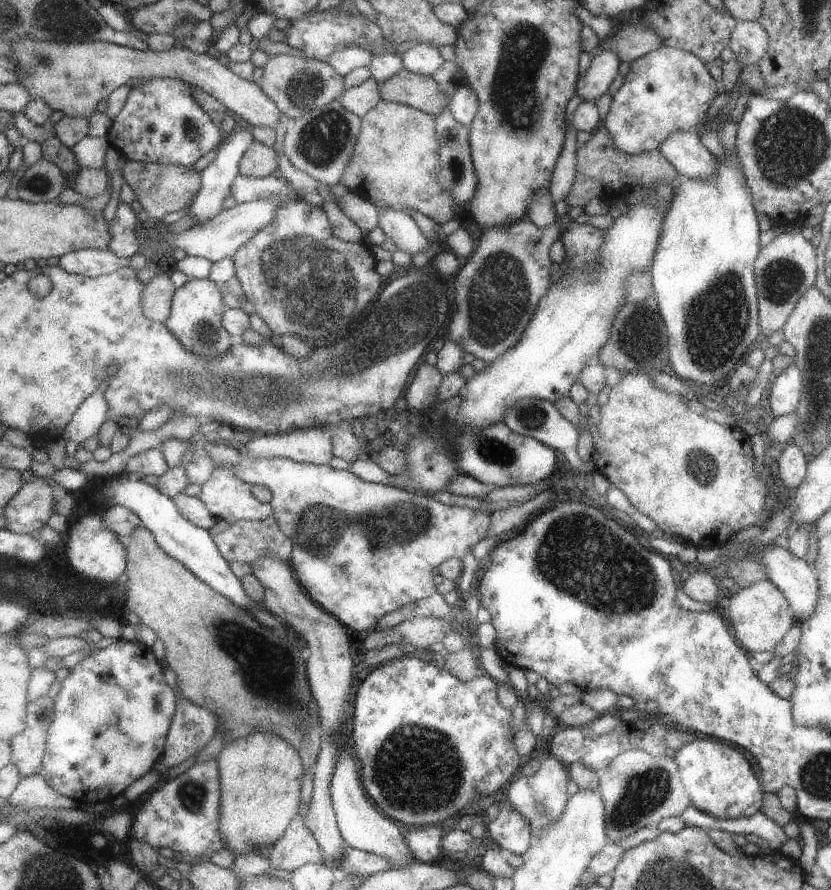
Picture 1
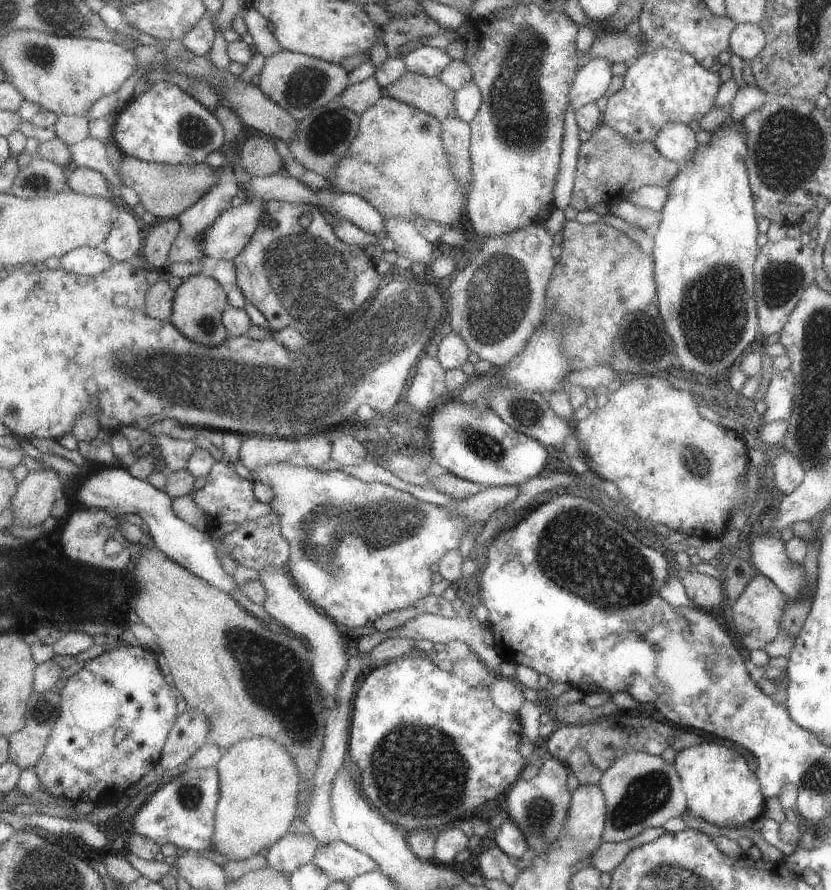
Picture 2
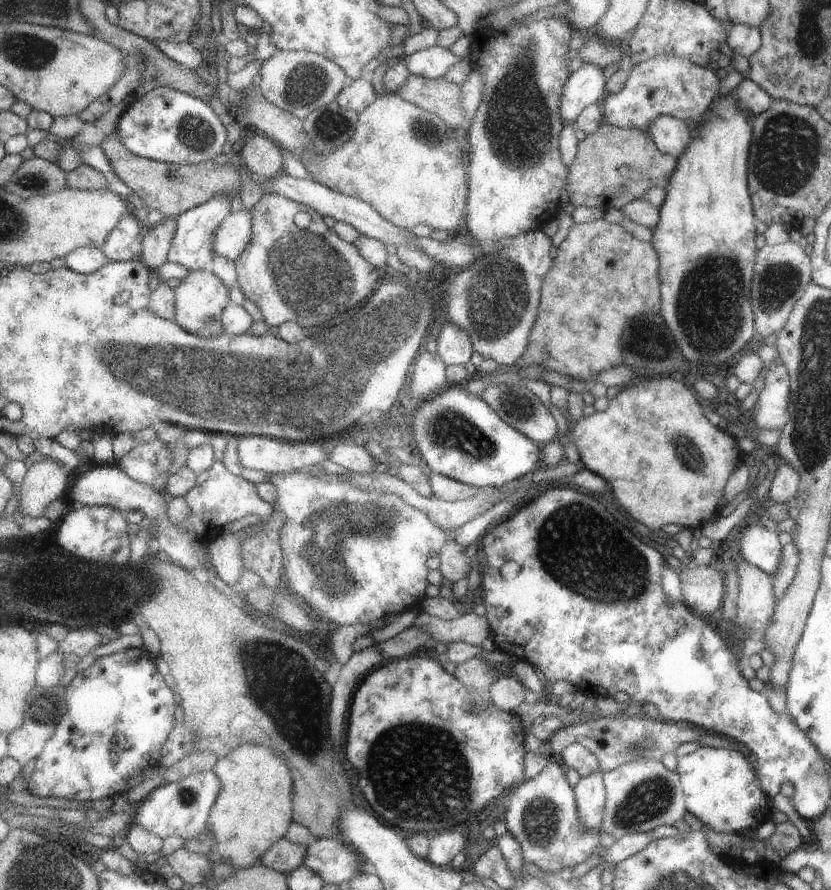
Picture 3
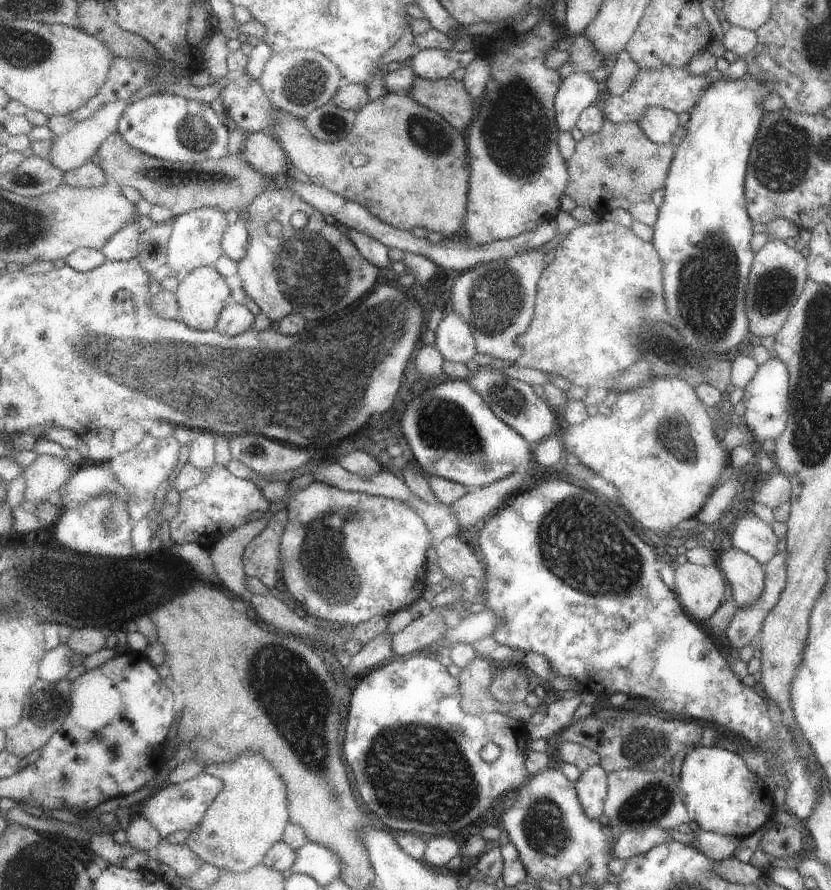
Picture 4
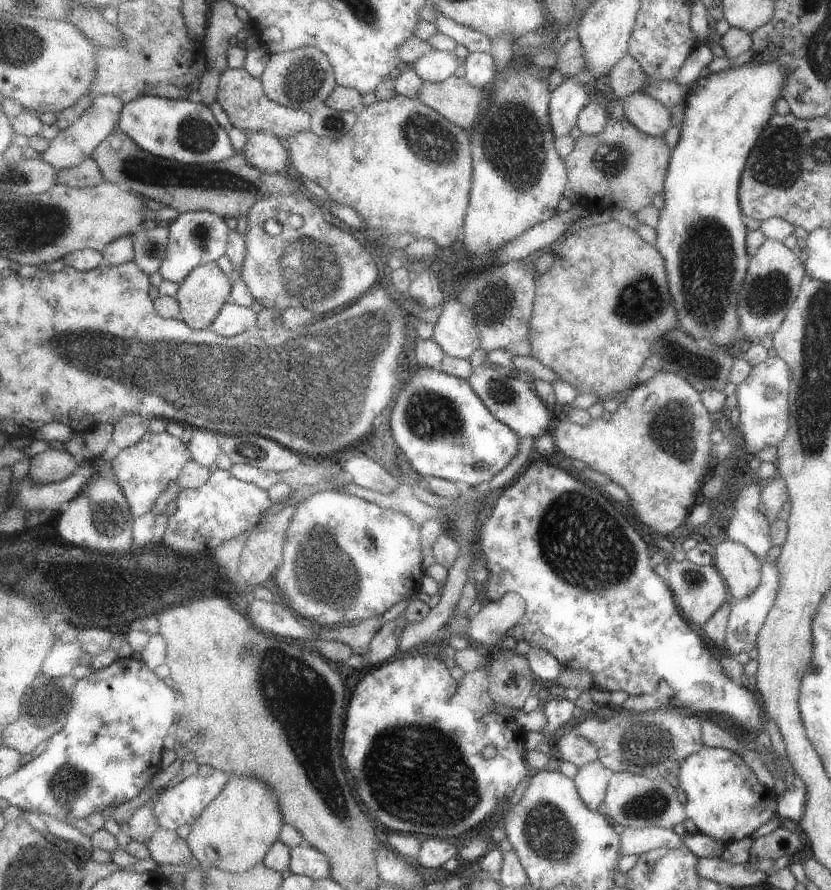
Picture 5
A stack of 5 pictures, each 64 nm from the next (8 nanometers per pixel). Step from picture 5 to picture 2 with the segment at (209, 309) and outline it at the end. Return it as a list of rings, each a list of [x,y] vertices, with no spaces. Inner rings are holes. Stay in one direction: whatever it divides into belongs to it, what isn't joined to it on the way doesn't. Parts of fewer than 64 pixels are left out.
[[[202,272],[185,278],[183,284],[176,288],[174,309],[170,322],[192,341],[207,346],[221,345],[229,336],[222,321],[223,313],[230,306],[228,292],[229,289],[226,289],[220,282]]]

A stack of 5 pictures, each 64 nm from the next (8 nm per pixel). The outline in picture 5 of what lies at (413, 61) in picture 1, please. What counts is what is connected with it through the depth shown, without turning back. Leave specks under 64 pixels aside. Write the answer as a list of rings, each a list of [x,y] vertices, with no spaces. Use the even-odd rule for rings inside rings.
[[[436,49],[417,58],[410,66],[423,81],[439,83],[453,77],[459,66],[464,66],[467,57],[461,58],[455,52],[442,52]]]

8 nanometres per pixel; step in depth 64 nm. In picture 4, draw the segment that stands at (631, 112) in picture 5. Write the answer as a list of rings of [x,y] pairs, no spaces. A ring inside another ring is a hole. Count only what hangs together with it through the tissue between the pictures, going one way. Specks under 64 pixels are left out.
[[[647,106],[647,110],[643,110],[641,118],[637,120],[637,125],[648,140],[659,146],[672,146],[671,137],[679,127],[677,116],[673,112],[657,106]]]

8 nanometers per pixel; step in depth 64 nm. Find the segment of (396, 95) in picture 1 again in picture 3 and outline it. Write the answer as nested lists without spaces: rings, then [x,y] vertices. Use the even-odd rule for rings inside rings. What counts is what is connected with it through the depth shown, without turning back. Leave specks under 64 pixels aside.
[[[411,74],[407,83],[391,94],[397,94],[403,100],[438,115],[449,127],[465,126],[470,129],[471,123],[462,108],[461,88],[444,77],[429,79]]]

